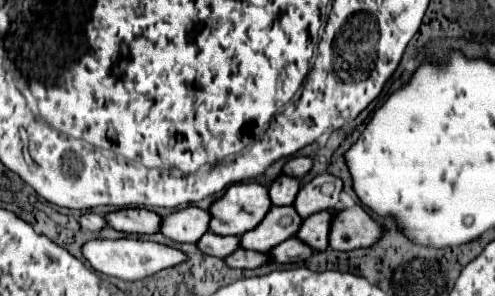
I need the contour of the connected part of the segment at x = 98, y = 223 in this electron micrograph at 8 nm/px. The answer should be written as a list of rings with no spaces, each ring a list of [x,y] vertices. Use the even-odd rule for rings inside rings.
[[[86,213],[80,217],[80,225],[82,229],[88,229],[88,231],[100,231],[104,227],[108,227],[106,219],[102,215],[96,215],[96,213]]]

